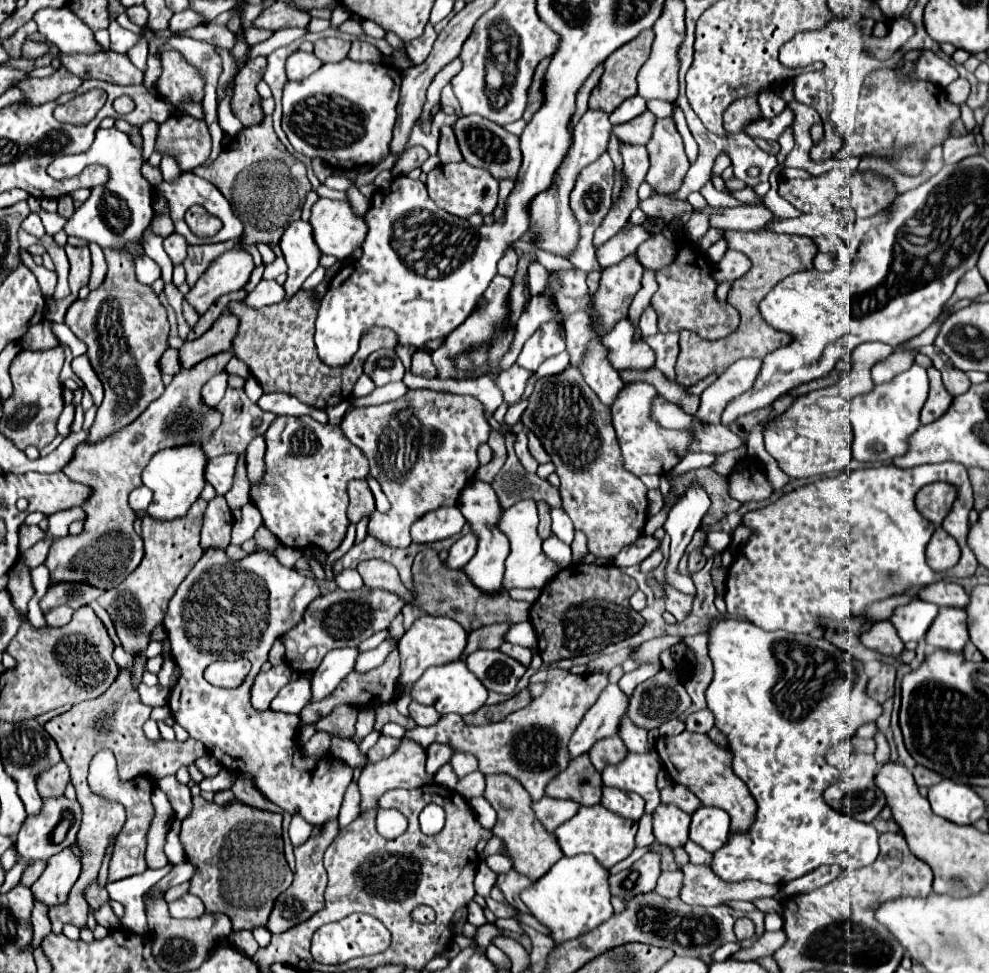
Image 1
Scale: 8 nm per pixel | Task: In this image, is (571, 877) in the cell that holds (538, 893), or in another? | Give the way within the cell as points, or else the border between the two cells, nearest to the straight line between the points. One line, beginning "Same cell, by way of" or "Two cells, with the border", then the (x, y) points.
Same cell, by way of (554, 886)

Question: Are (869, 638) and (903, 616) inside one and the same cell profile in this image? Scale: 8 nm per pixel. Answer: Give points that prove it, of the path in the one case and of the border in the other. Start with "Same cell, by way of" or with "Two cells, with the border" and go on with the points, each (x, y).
Two cells, with the border (888, 620), (894, 626), (894, 629), (896, 630), (898, 637), (900, 637), (900, 639), (905, 644)

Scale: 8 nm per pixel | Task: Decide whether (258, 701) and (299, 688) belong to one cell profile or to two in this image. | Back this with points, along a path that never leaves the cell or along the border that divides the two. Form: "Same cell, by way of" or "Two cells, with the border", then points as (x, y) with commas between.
Two cells, with the border (271, 709), (271, 702), (274, 700), (274, 697), (278, 695), (284, 685), (297, 679), (299, 674)

